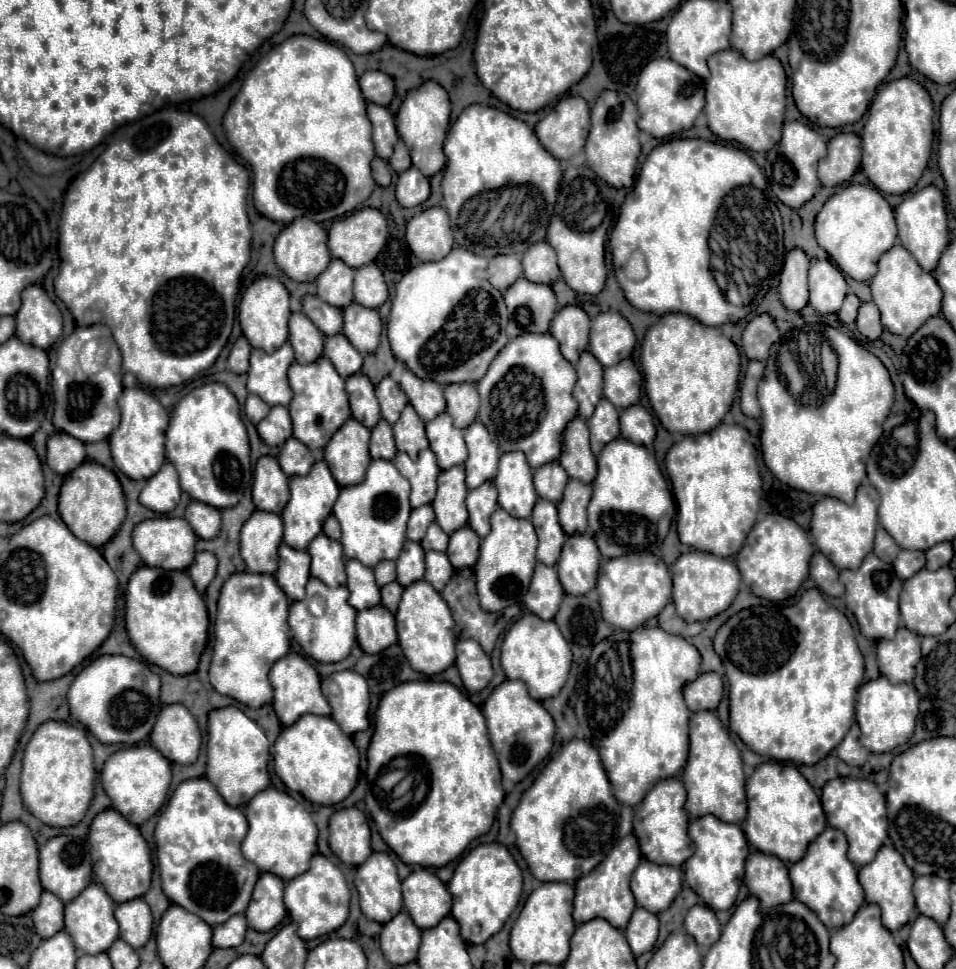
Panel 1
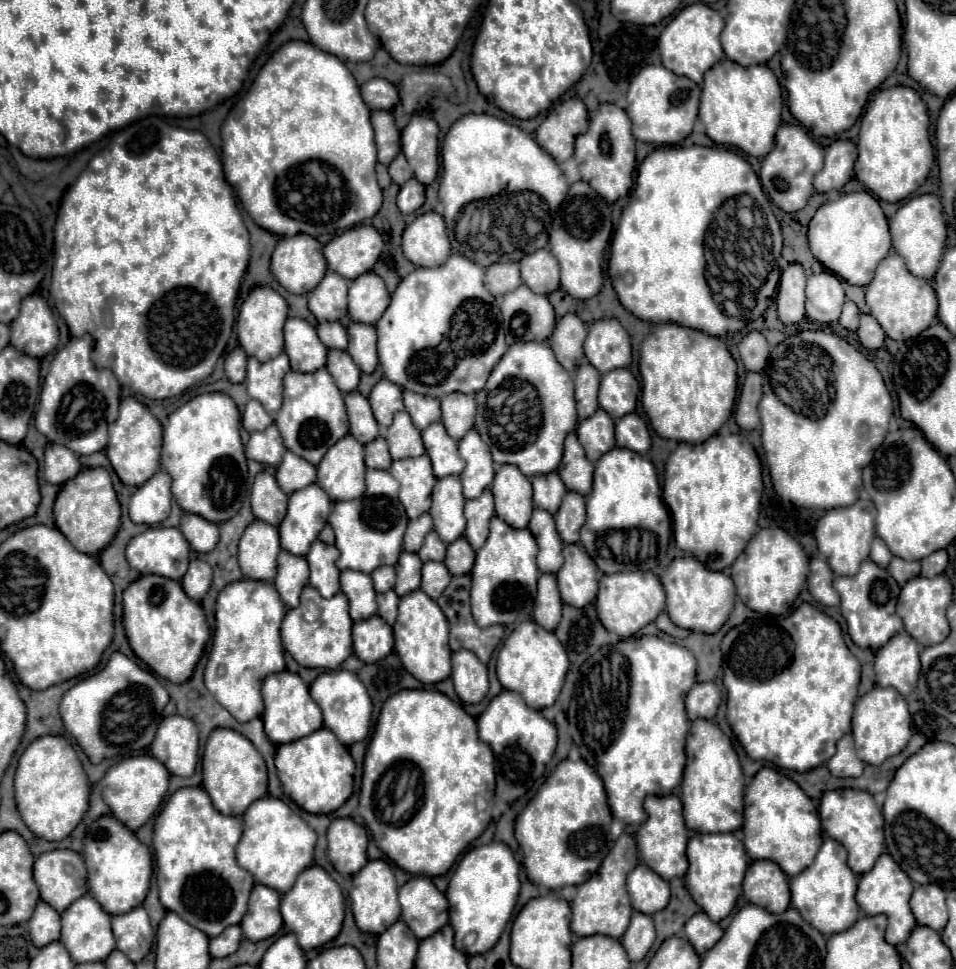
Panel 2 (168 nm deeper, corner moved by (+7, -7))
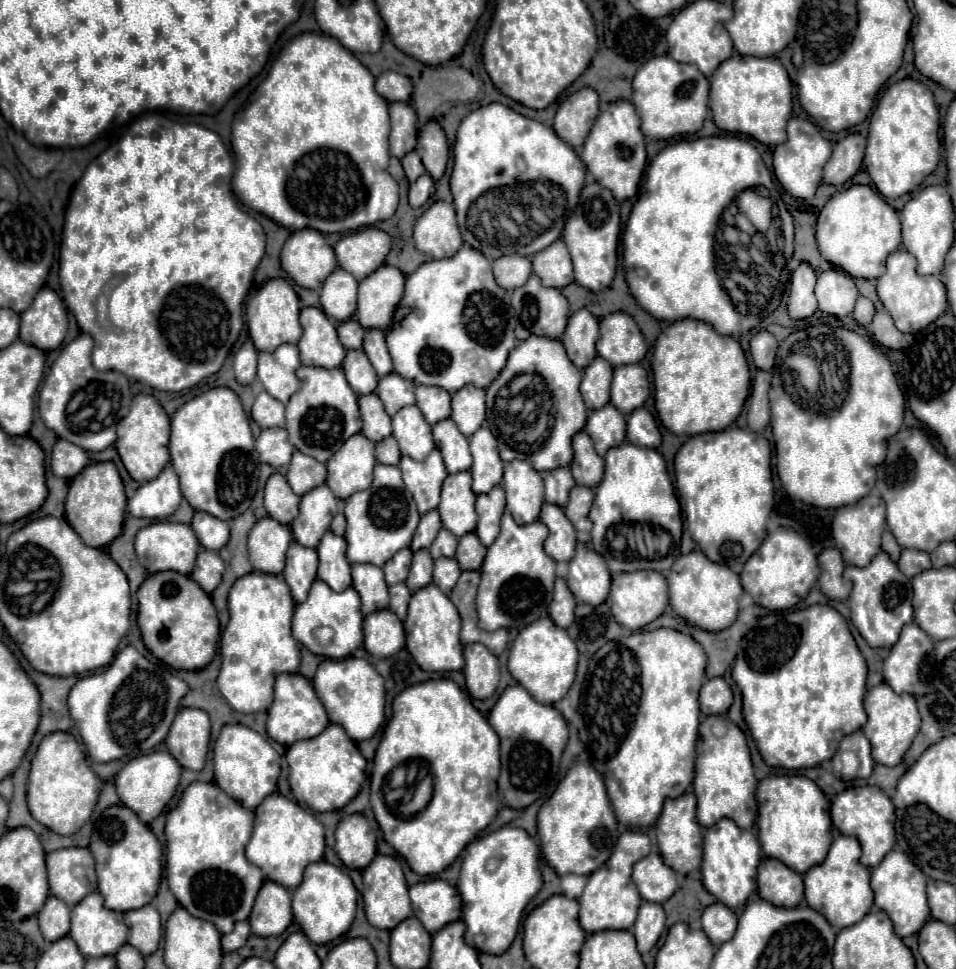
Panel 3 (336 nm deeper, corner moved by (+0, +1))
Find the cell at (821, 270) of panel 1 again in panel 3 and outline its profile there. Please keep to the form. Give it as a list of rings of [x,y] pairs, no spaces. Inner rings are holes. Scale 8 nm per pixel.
[[[830,268],[818,274],[816,282],[818,308],[832,316],[848,316],[858,298],[858,288],[854,278],[838,268]]]

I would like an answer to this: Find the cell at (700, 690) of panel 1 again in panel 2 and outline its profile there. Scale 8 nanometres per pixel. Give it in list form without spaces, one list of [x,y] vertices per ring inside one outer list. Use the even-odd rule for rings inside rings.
[[[713,682],[695,684],[685,698],[687,716],[691,722],[697,718],[707,718],[707,720],[715,718],[719,704],[721,704],[721,692]]]

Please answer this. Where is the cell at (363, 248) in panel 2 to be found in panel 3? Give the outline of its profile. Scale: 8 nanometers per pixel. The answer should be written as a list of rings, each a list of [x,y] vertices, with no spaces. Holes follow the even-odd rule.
[[[366,228],[338,240],[334,252],[338,258],[338,266],[346,272],[352,272],[356,280],[362,280],[384,264],[390,246],[390,236],[384,230]]]

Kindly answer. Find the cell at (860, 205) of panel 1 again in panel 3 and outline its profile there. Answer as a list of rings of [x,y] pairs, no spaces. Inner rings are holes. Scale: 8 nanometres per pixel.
[[[850,186],[834,194],[818,214],[815,228],[820,254],[854,278],[878,278],[886,258],[900,246],[898,212],[870,186]]]

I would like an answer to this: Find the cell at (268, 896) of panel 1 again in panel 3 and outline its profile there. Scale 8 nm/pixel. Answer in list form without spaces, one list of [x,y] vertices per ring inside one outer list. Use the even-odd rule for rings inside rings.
[[[266,880],[256,896],[256,904],[252,908],[252,916],[248,918],[248,922],[252,926],[252,934],[256,936],[282,934],[292,922],[290,892],[284,886]]]

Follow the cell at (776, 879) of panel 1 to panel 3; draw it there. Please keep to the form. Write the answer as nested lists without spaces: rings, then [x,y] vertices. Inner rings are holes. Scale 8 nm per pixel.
[[[766,858],[760,862],[756,882],[760,898],[768,900],[770,904],[794,908],[796,904],[802,902],[804,896],[802,876],[776,858]]]

